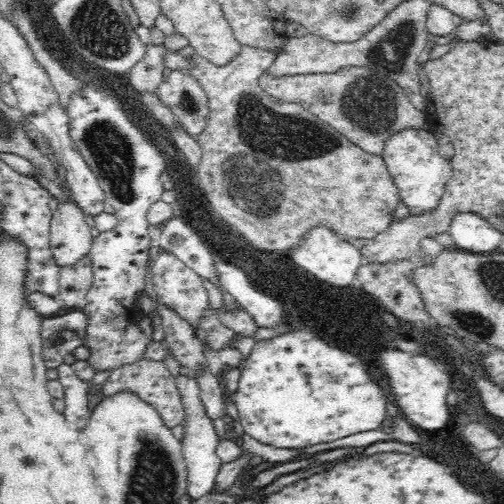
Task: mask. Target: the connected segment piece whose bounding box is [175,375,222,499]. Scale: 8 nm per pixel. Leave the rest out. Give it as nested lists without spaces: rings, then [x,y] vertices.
[[[178,375],[175,377],[178,390],[180,391],[183,407],[186,412],[186,420],[184,426],[184,436],[182,436],[182,453],[187,462],[188,471],[188,495],[192,499],[198,497],[208,496],[208,494],[215,493],[215,476],[219,471],[222,461],[216,455],[215,448],[222,440],[219,440],[213,428],[212,419],[208,419],[202,401],[199,397],[199,390],[197,387],[197,380],[189,375]]]

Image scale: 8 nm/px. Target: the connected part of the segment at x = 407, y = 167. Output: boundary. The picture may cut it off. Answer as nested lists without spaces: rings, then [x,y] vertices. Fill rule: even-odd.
[[[398,128],[388,132],[386,140],[382,140],[383,148],[380,158],[390,173],[398,191],[398,199],[406,204],[410,216],[420,216],[431,212],[444,194],[445,184],[451,177],[451,164],[438,153],[434,135],[425,128]]]

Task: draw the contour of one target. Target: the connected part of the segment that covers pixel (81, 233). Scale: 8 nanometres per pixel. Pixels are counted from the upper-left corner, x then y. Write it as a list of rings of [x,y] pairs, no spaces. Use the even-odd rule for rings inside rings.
[[[60,201],[53,210],[49,229],[49,247],[58,266],[69,267],[90,250],[93,229],[75,201]]]

